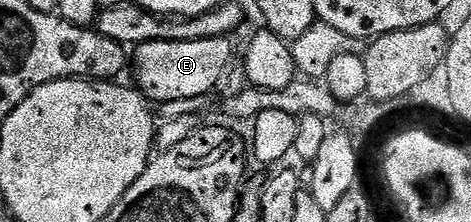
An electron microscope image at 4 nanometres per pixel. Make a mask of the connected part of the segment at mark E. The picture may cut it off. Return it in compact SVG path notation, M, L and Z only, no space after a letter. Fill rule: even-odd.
M210 37L198 41L146 41L135 47L132 54L135 85L152 104L207 97L216 86L221 85L231 67L230 41L229 37Z

